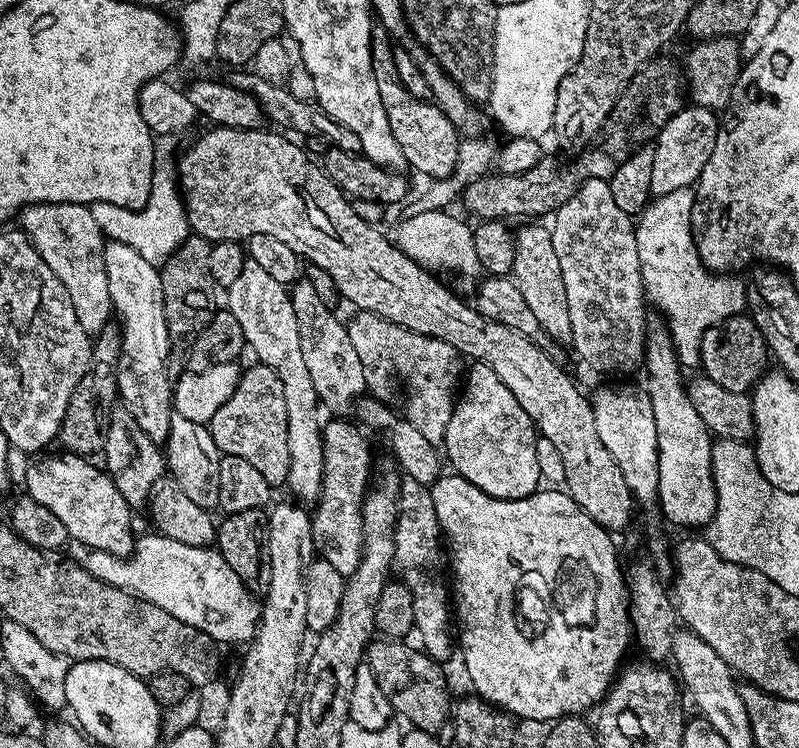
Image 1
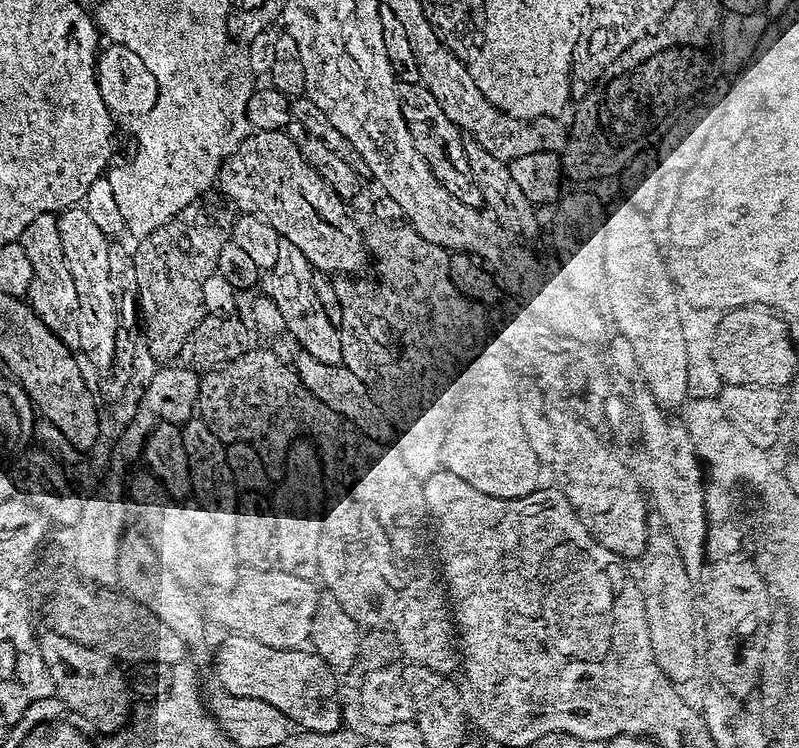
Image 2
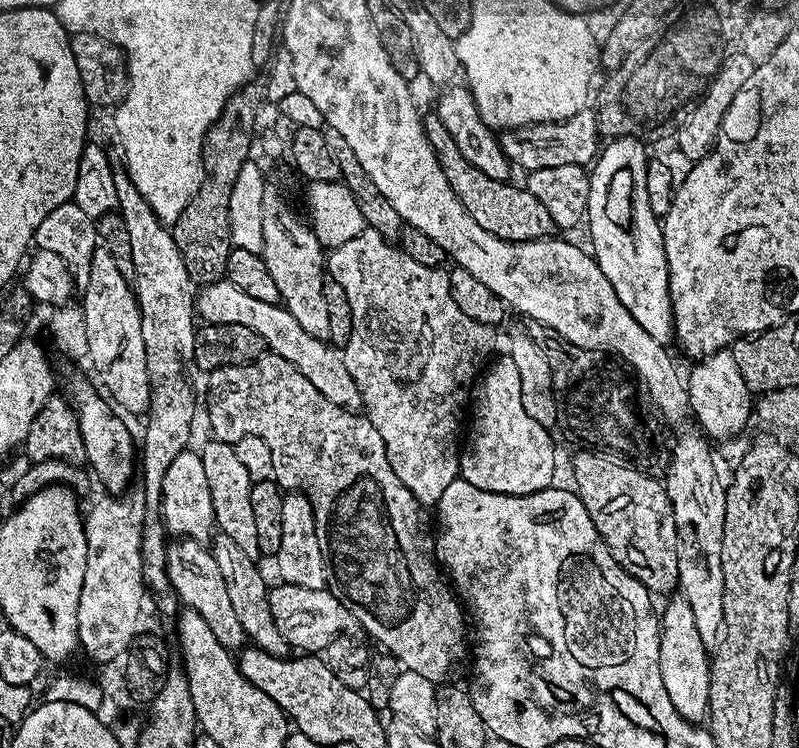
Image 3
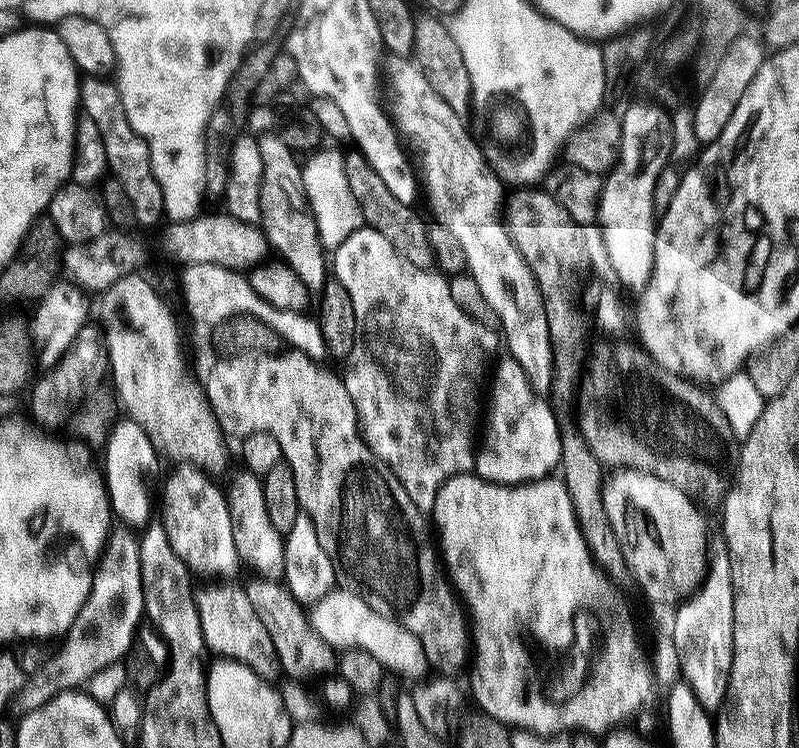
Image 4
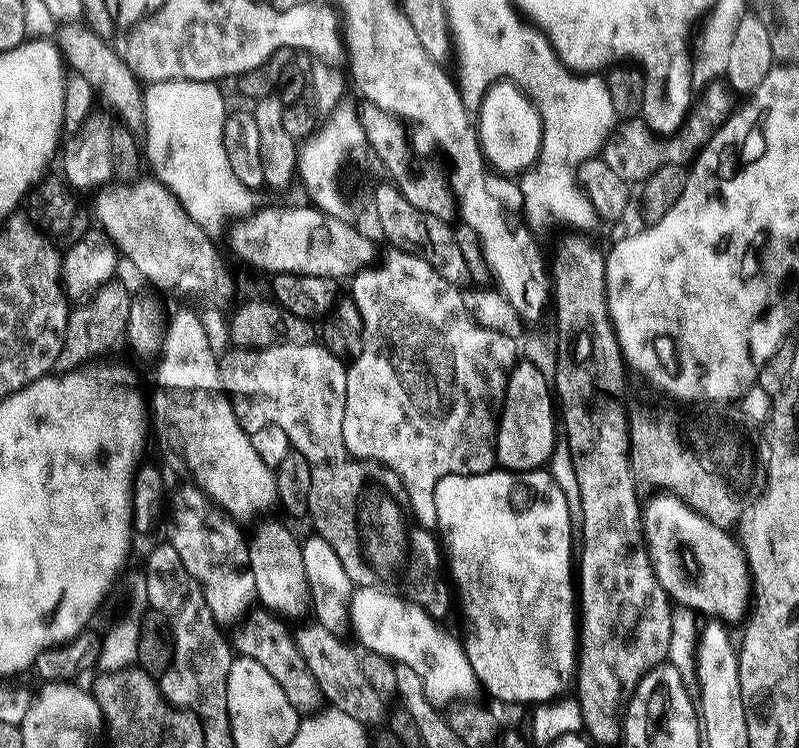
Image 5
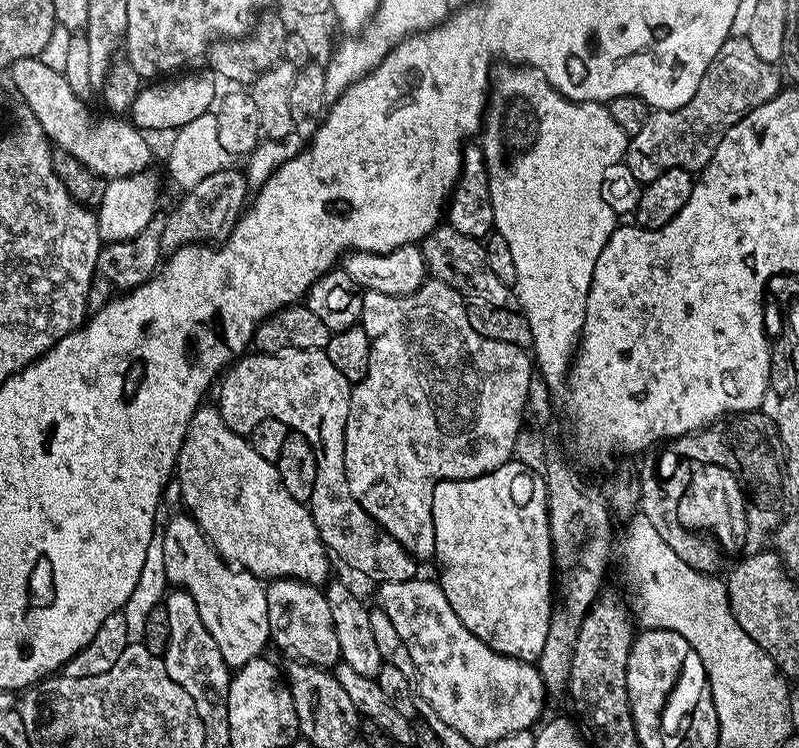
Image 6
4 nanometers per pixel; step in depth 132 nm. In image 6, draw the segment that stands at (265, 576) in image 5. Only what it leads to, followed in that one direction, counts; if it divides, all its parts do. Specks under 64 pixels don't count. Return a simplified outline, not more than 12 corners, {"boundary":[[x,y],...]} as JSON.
{"boundary":[[317,585],[266,588],[271,639],[325,670],[341,663],[330,602]]}

